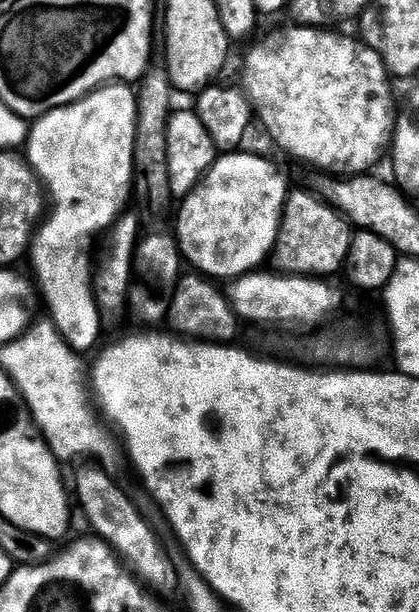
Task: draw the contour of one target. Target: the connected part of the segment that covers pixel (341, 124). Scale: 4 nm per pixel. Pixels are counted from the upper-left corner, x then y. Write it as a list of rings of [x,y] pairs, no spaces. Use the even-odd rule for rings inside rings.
[[[291,27],[285,33],[272,33],[265,41],[260,41],[248,53],[248,58],[244,61],[244,82],[242,88],[248,94],[255,116],[264,124],[264,129],[276,140],[276,145],[280,149],[285,149],[292,157],[297,157],[300,161],[305,161],[316,171],[323,171],[329,175],[364,175],[380,161],[380,156],[385,156],[390,142],[394,137],[394,113],[392,117],[392,89],[388,86],[390,74],[384,66],[384,60],[363,40],[352,37],[343,37],[340,31],[325,31],[320,27]]]

